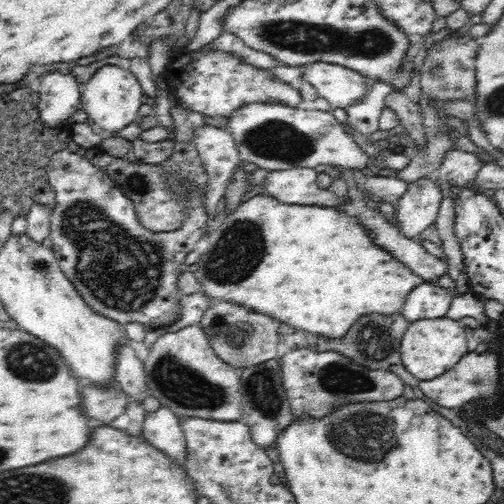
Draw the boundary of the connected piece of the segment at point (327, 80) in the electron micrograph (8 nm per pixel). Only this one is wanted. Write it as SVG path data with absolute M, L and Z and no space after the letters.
M320 64L302 66L303 80L317 89L318 96L325 98L335 108L352 108L372 93L372 80L344 66Z

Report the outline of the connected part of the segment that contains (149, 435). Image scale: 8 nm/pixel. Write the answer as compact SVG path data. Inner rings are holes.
M161 404L161 407L145 415L143 422L142 436L158 447L176 461L183 462L185 455L185 435L180 423L180 416L168 407Z

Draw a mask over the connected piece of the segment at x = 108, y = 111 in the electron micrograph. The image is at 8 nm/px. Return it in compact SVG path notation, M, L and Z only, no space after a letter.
M105 64L88 80L80 83L83 109L88 113L90 122L104 135L117 133L121 128L135 122L136 114L142 106L143 88L128 68L117 64Z

